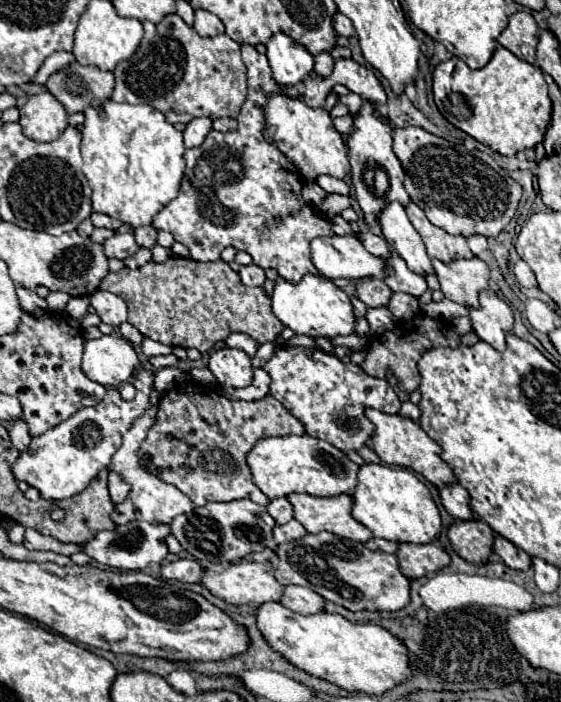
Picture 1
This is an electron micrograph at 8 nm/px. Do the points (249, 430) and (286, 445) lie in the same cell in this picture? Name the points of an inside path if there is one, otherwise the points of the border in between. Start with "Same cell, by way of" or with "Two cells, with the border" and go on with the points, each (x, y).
Two cells, with the border (270, 499), (253, 482), (251, 471), (246, 463), (249, 450), (255, 445), (257, 440), (267, 436), (286, 436), (287, 434), (302, 436), (306, 433)

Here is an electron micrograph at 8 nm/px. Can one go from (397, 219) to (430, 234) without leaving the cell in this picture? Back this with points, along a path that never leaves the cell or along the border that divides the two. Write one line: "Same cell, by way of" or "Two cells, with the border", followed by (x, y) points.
Two cells, with the border (405, 207), (411, 224), (421, 235), (427, 254), (432, 259)

